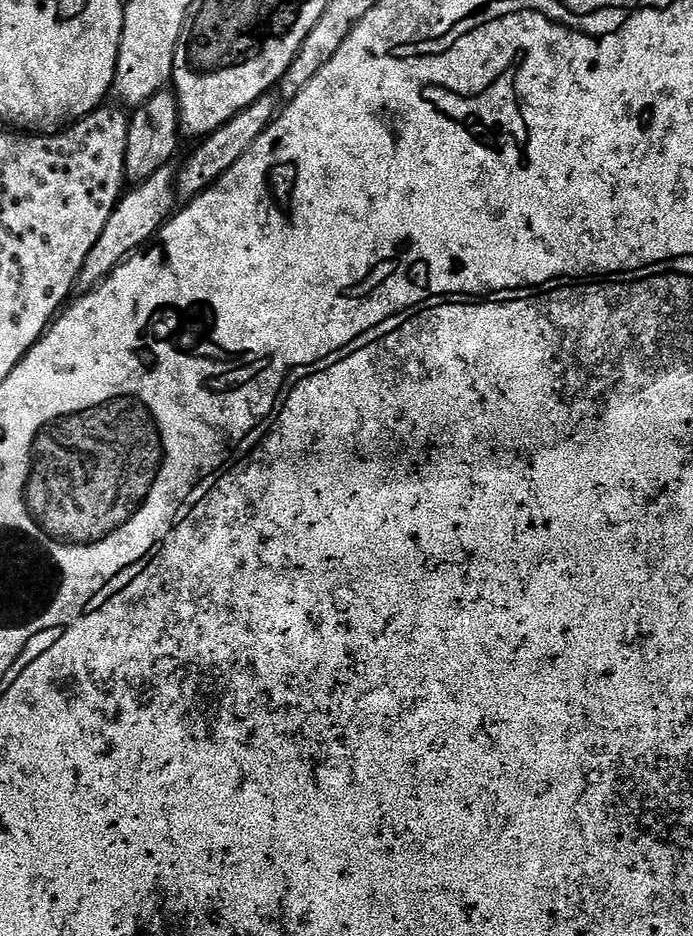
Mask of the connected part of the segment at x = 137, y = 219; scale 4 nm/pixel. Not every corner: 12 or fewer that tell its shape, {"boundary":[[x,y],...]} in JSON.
{"boundary":[[171,167],[129,187],[76,279],[91,292],[173,215]]}

